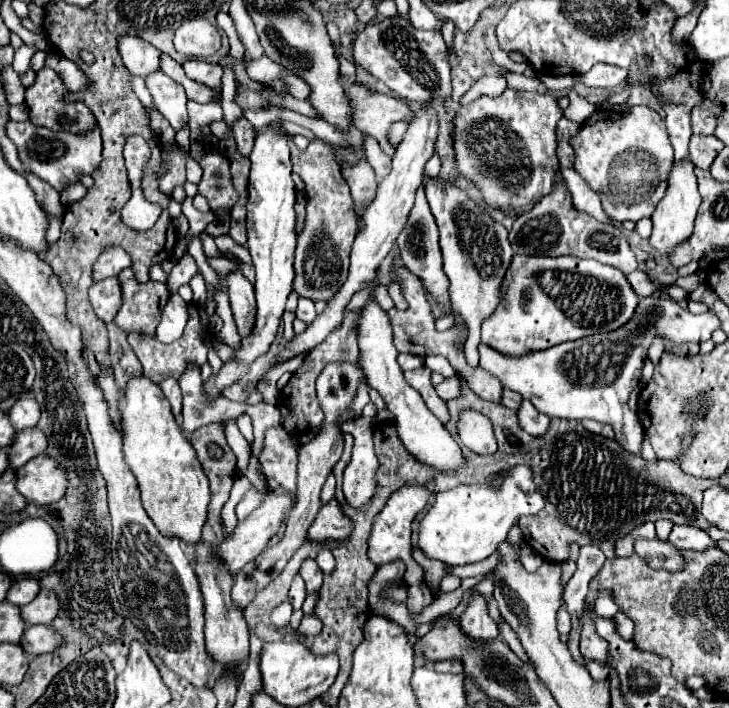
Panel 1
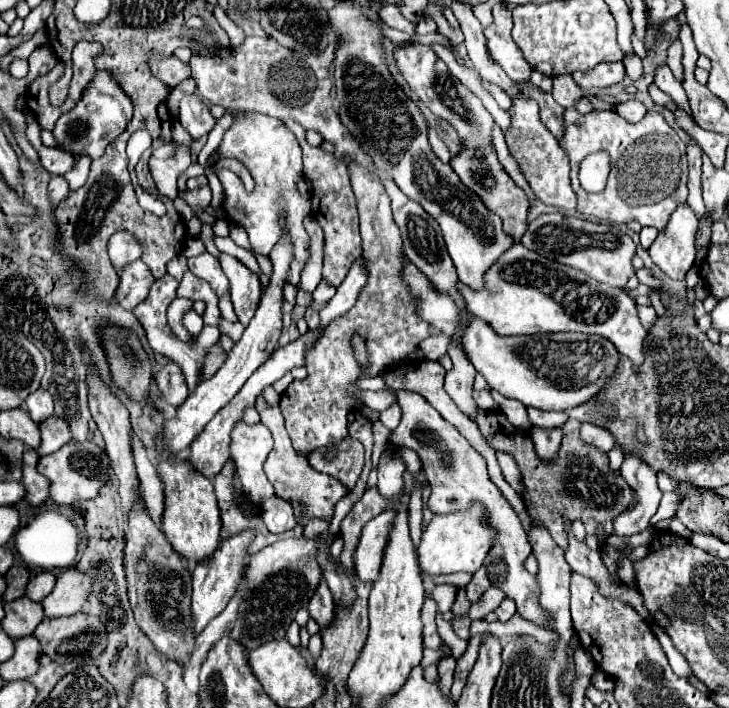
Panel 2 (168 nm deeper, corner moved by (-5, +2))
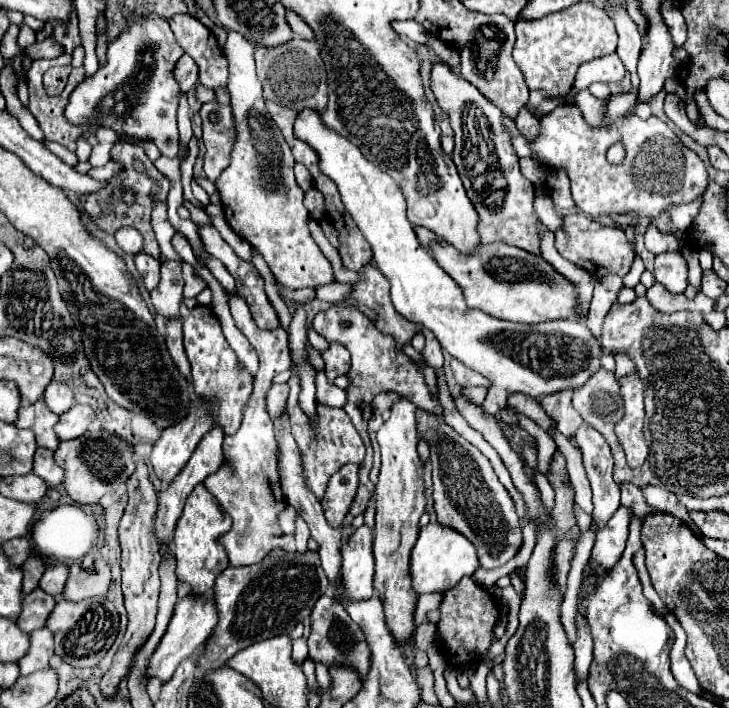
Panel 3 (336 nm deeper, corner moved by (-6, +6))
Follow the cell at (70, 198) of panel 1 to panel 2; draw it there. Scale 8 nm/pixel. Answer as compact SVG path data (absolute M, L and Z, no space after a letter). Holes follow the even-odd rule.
M79 156L77 158L75 168L65 174L65 178L69 180L71 190L77 190L77 188L81 188L85 184L85 180L89 176L89 166L91 166L91 158L89 156Z

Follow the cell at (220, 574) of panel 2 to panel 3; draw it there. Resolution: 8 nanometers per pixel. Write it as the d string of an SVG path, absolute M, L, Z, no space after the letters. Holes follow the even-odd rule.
M186 594L184 598L180 598L180 602L174 608L174 616L168 624L168 630L150 658L150 664L146 670L148 678L158 678L160 682L168 682L176 666L184 658L188 658L196 646L206 642L206 638L212 634L212 628L216 628L216 602L212 602L212 594L204 594L204 598L192 598L192 594Z

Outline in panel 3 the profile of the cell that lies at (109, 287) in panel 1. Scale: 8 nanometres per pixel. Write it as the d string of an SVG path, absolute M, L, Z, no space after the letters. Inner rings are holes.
M140 252L134 256L134 262L136 262L136 268L144 280L144 286L146 290L152 290L158 286L158 280L160 280L160 262L156 262L152 256Z

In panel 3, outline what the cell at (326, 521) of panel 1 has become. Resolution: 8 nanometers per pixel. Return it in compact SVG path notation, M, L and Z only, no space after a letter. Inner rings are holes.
M276 548L264 560L252 566L228 566L214 584L220 620L212 632L212 642L198 660L198 668L204 672L220 668L228 662L228 658L238 654L238 650L280 634L290 636L296 624L310 616L312 606L326 592L330 592L330 584L320 568L318 554L314 552L300 554Z

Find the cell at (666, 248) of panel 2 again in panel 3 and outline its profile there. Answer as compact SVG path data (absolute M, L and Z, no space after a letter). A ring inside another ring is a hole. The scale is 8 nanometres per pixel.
M664 252L654 258L654 278L670 292L684 292L688 286L688 262L680 252Z

